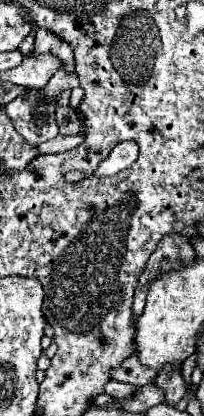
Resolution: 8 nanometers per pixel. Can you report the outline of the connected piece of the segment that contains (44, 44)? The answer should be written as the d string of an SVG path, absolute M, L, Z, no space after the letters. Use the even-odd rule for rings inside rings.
M42 28L38 30L38 44L34 46L32 56L36 56L36 54L52 54L52 56L60 56L60 62L62 62L60 68L66 70L66 72L76 74L76 72L74 72L74 56L72 56L72 48L70 48L64 40L54 38L52 32L42 30Z

